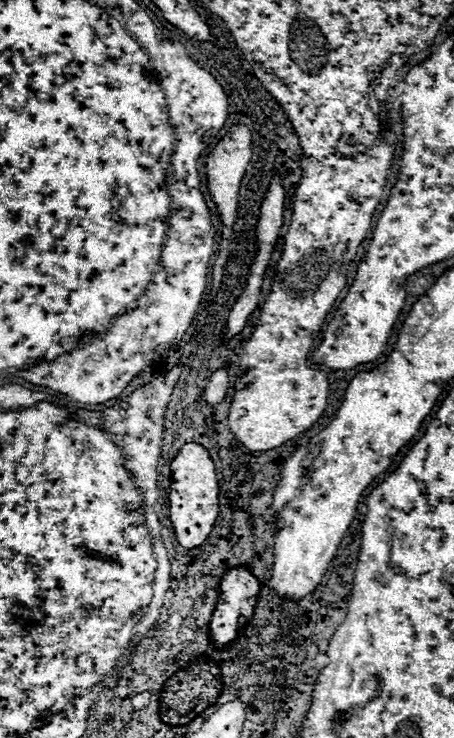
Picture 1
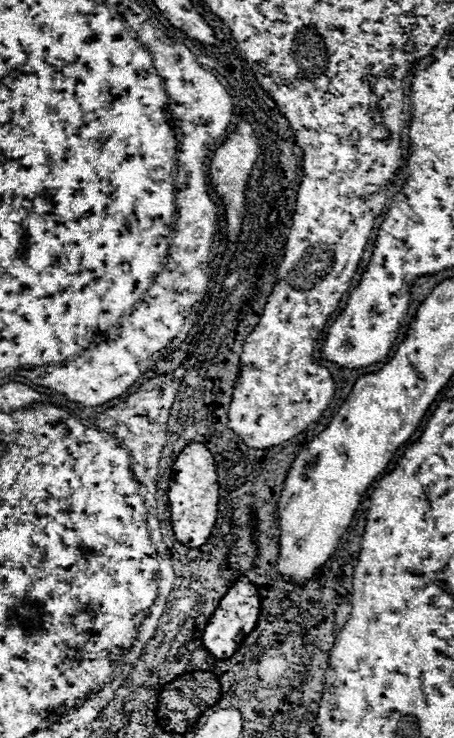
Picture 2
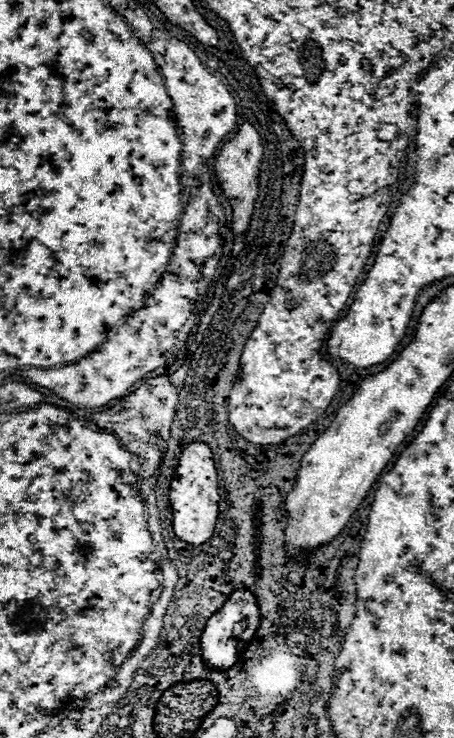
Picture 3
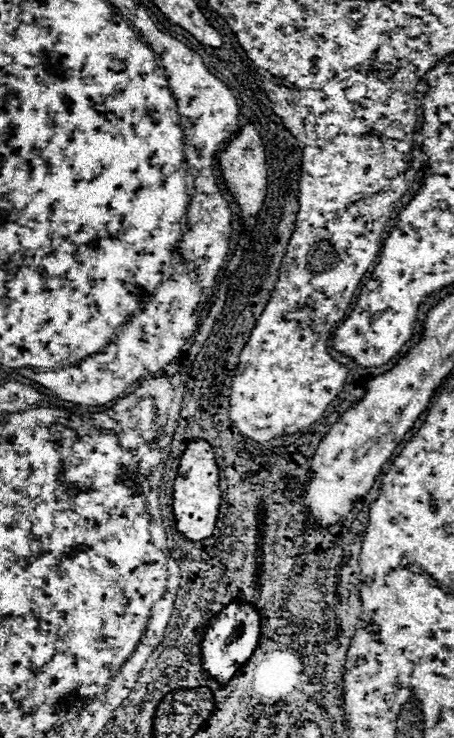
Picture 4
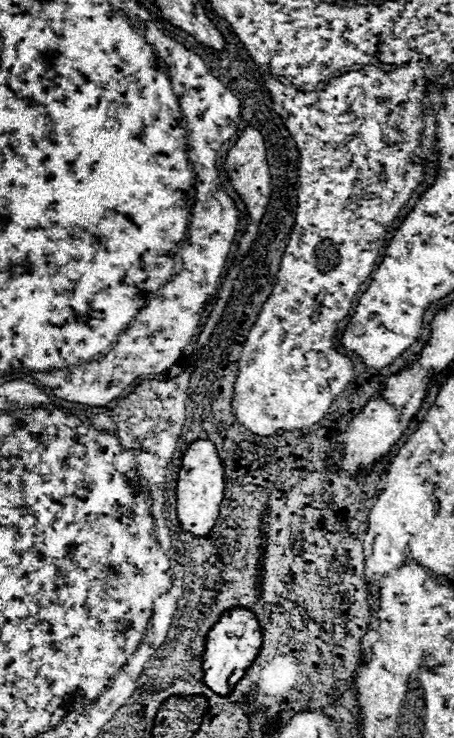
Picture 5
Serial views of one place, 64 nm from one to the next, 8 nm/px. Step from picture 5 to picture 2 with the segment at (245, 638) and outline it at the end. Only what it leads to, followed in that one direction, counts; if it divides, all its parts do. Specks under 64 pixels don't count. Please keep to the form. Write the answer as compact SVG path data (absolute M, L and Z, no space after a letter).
M238 576L236 582L222 596L218 610L214 610L214 614L208 620L208 626L202 634L202 642L206 650L212 650L212 654L218 658L230 658L244 640L244 636L252 632L252 628L256 626L258 614L260 614L260 598L256 586L246 576Z

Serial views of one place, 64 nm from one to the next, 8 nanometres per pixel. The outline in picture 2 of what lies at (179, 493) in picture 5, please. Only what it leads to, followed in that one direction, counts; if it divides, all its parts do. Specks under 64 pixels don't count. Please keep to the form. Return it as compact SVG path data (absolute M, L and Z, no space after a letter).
M198 442L188 444L172 466L172 482L170 482L170 492L168 492L172 526L174 526L174 534L178 542L182 542L188 548L198 548L208 540L216 524L218 490L220 490L218 474L216 474L216 466L214 466L214 458L210 450Z

